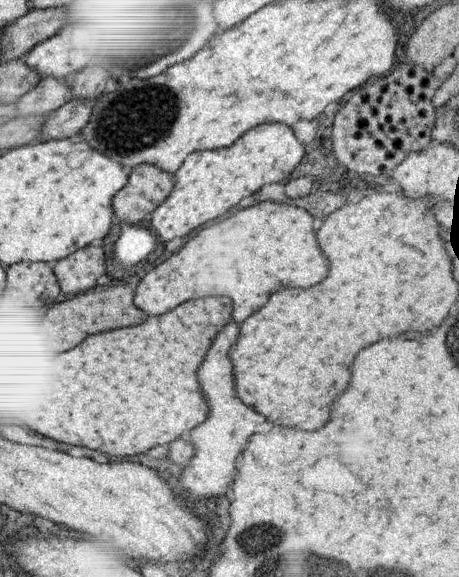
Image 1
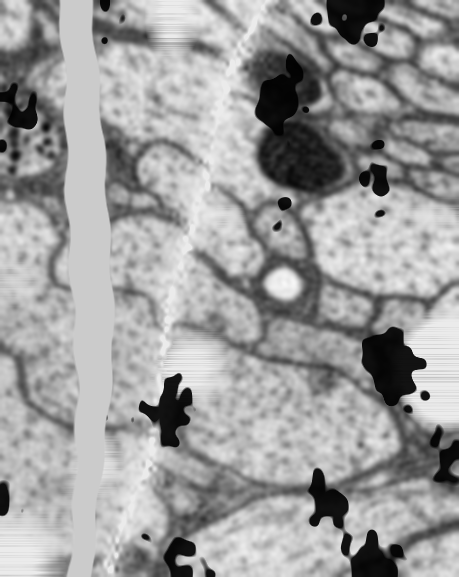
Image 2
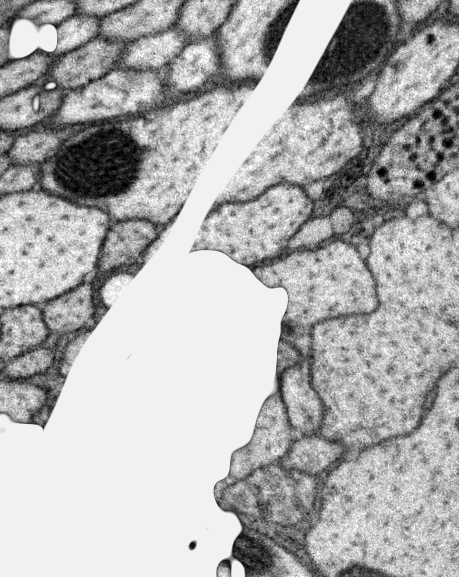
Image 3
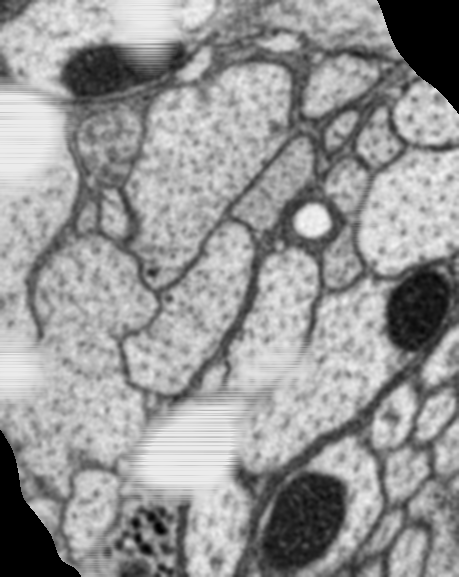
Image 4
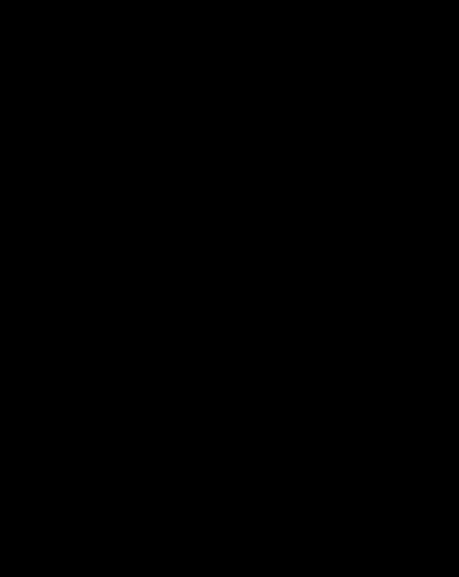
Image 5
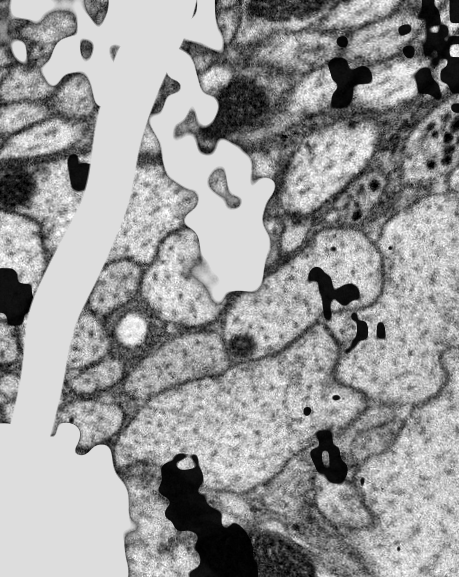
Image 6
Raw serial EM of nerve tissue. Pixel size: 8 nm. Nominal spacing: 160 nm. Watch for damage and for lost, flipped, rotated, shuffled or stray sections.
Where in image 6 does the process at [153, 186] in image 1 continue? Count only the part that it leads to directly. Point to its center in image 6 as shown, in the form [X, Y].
[114, 285]

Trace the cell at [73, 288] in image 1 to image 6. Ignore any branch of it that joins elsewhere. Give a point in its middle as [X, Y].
[84, 342]

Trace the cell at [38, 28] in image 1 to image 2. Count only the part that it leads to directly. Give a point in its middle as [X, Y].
[438, 98]

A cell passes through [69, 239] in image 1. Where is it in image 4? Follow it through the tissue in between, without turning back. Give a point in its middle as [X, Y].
[427, 204]

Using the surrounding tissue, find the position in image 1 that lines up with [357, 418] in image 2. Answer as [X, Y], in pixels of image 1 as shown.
[64, 387]

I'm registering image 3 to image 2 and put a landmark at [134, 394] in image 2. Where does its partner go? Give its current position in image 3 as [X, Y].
[335, 429]

